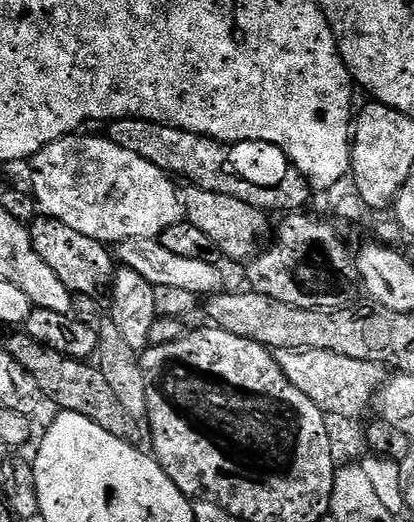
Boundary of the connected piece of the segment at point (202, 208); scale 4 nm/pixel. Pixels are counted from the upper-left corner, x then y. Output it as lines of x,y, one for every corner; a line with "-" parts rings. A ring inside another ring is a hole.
187,187
184,192
186,206
185,219
198,230
204,230
219,253
222,252
230,260
249,261
258,255
260,248
258,240
266,236
270,228
271,217
248,202
240,202
240,198
232,198
228,194
216,194
212,190
-
258,244
258,245
257,245

